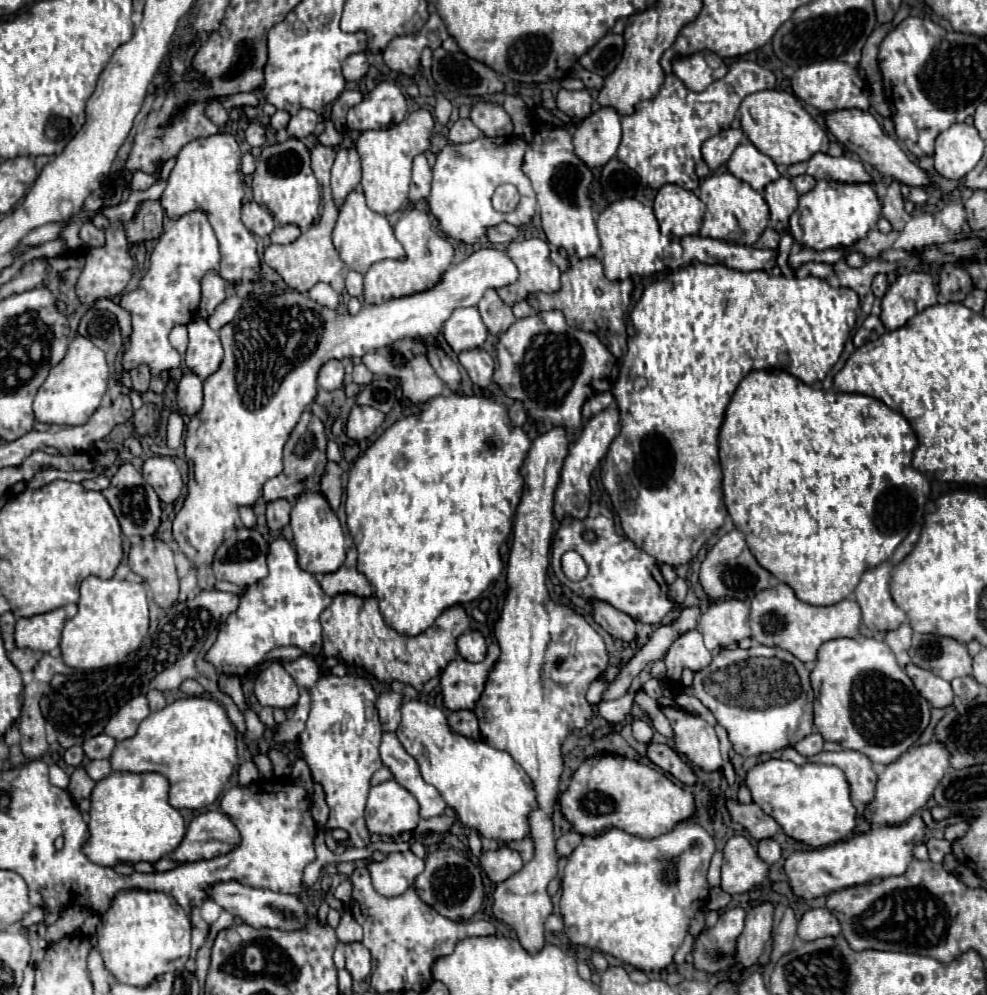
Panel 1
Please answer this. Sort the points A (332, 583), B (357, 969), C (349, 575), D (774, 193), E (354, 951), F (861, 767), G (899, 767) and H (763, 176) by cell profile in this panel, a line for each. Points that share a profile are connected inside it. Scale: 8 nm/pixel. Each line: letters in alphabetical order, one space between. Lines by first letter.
A C
B E
D
F
G
H

